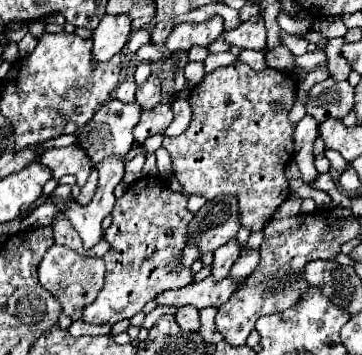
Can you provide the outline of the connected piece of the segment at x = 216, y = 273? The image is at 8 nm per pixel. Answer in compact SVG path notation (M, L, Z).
M236 239L228 241L224 247L218 247L218 251L214 251L212 277L214 279L224 279L230 273L236 259L240 257L240 251L242 251L242 245Z

